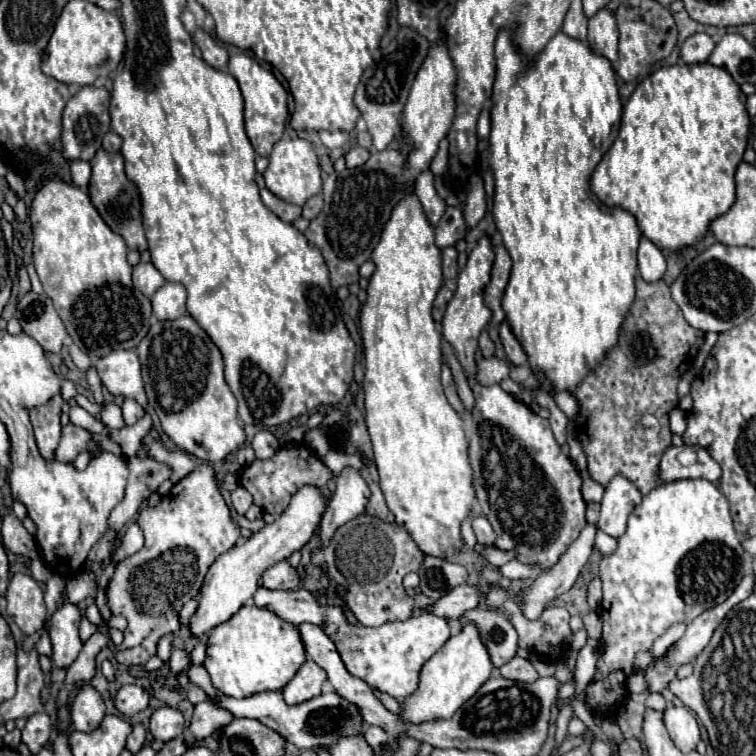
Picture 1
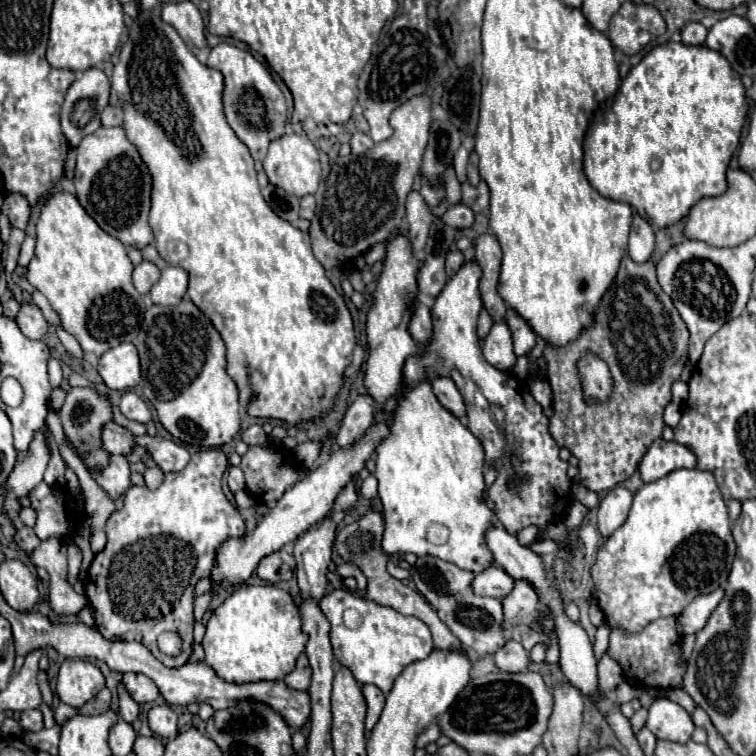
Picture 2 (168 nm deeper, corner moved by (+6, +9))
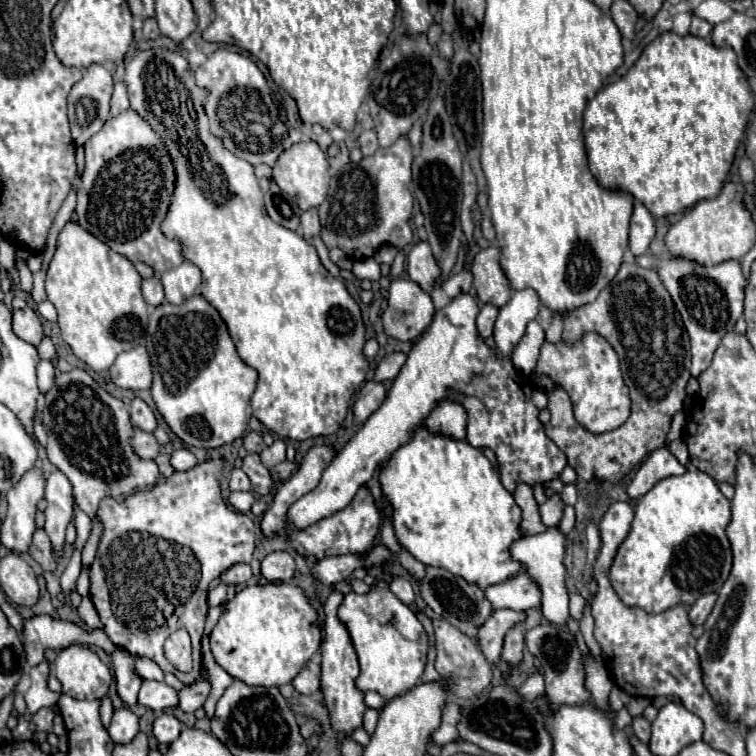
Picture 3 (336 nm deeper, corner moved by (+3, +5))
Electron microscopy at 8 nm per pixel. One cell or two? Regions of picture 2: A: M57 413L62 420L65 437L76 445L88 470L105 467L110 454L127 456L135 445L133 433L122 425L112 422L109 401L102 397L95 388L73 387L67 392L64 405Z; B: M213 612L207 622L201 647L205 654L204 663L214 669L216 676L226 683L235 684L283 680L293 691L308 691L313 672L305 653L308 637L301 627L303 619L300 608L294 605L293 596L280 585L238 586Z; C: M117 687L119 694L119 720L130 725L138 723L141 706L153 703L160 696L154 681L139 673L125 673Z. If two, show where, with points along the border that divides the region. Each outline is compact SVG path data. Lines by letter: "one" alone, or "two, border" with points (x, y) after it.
A: two, border (111, 420), (99, 432), (100, 446), (109, 454)
B: two, border (304, 652), (296, 659), (294, 668), (283, 680)
C: two, border (122, 681), (126, 692), (140, 707)

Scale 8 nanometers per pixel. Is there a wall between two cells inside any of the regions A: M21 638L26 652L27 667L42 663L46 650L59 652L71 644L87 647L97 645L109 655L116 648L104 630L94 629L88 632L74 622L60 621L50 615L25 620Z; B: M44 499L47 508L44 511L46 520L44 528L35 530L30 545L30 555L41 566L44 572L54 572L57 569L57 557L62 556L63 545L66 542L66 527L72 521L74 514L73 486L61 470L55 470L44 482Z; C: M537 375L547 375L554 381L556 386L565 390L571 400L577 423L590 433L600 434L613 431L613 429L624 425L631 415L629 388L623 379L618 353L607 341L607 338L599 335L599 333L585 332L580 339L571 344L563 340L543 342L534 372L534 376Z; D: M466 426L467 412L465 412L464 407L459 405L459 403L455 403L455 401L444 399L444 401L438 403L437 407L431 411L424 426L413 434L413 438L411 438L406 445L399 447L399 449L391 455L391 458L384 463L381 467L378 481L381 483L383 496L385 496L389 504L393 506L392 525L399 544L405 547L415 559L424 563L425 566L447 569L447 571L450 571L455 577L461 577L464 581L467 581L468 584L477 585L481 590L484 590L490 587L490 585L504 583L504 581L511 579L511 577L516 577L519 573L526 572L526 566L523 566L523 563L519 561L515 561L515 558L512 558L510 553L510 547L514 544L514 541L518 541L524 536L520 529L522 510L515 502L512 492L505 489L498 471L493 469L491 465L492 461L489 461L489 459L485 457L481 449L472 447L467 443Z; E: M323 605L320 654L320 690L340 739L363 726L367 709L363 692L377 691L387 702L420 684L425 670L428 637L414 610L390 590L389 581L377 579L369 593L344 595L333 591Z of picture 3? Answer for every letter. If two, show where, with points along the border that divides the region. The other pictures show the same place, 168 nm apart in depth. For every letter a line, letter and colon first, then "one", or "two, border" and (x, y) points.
A: one
B: two, border (44, 528), (53, 554), (56, 557)
C: one
D: two, border (424, 425), (432, 433), (465, 440)
E: two, border (344, 595), (336, 614), (346, 626), (356, 652), (359, 671), (354, 684), (362, 692)

